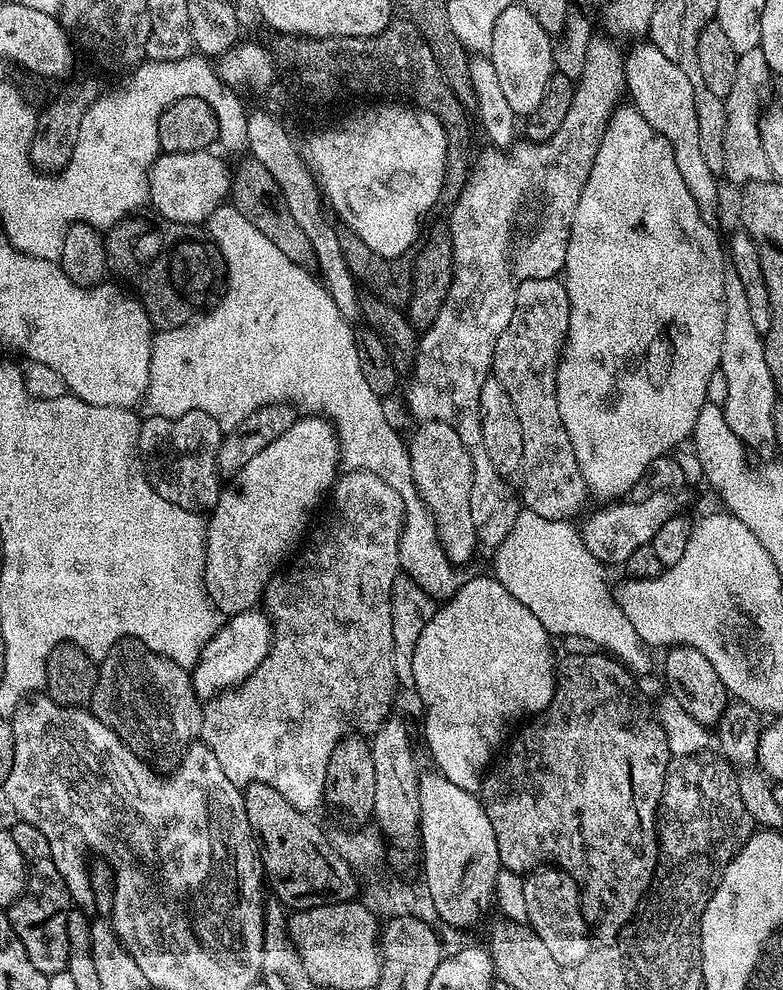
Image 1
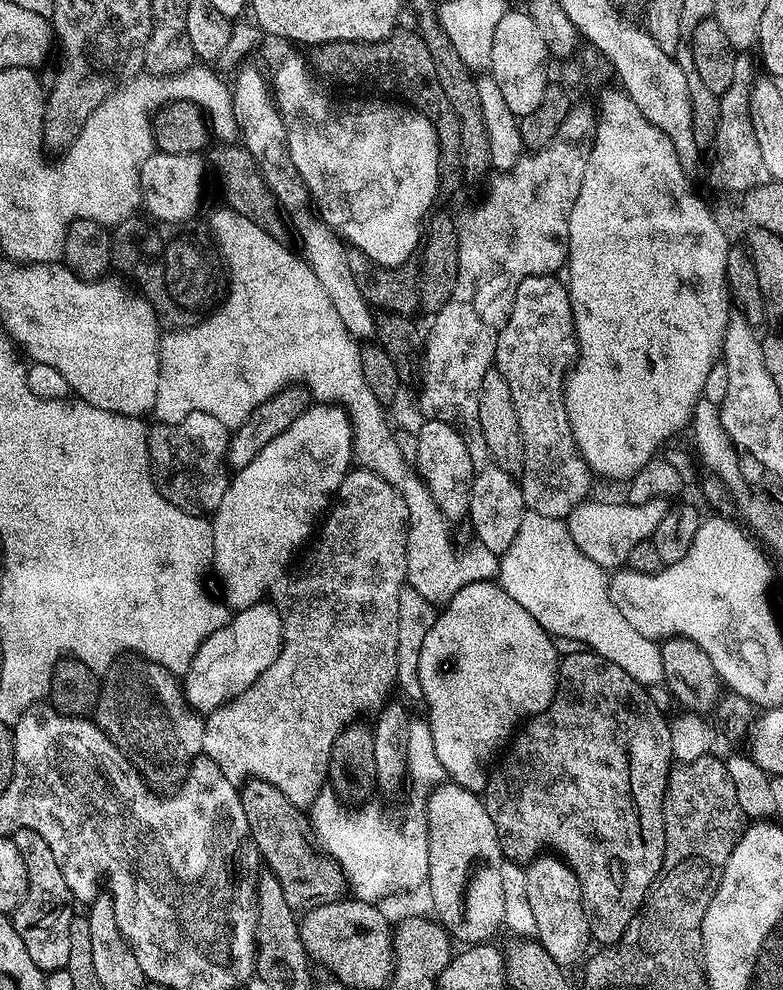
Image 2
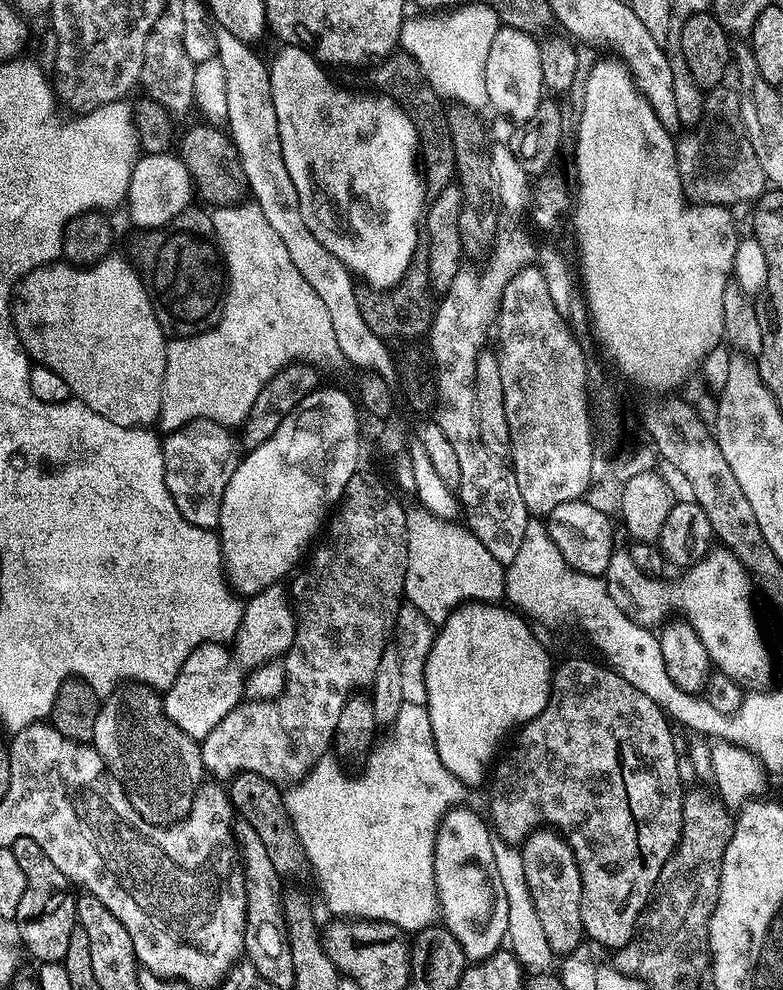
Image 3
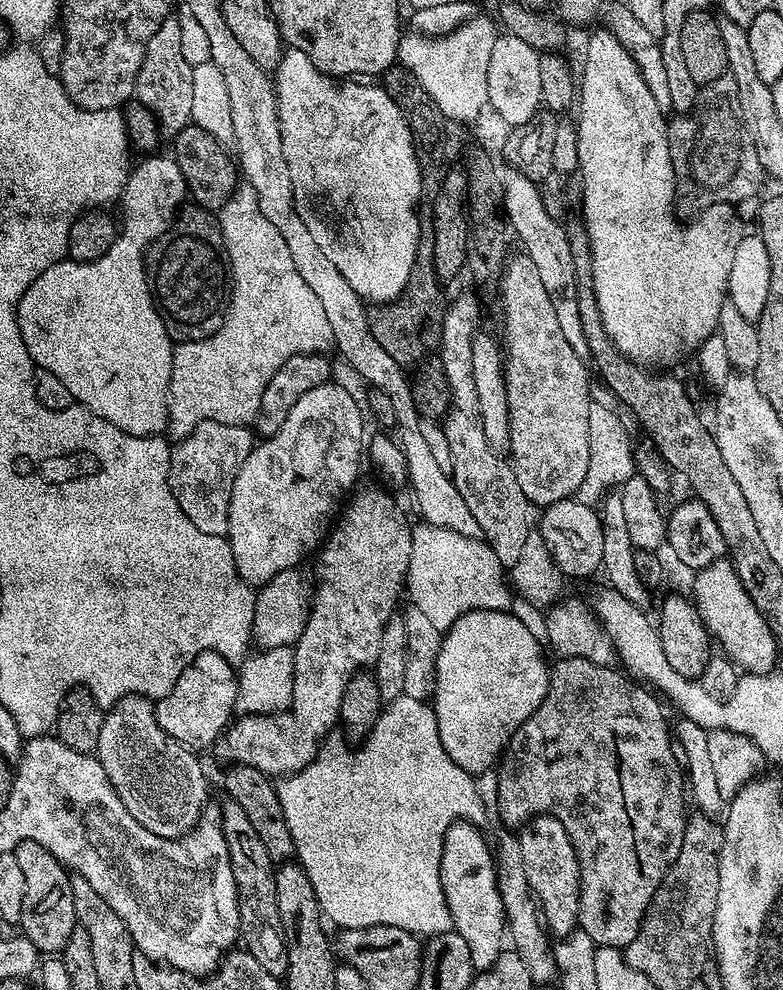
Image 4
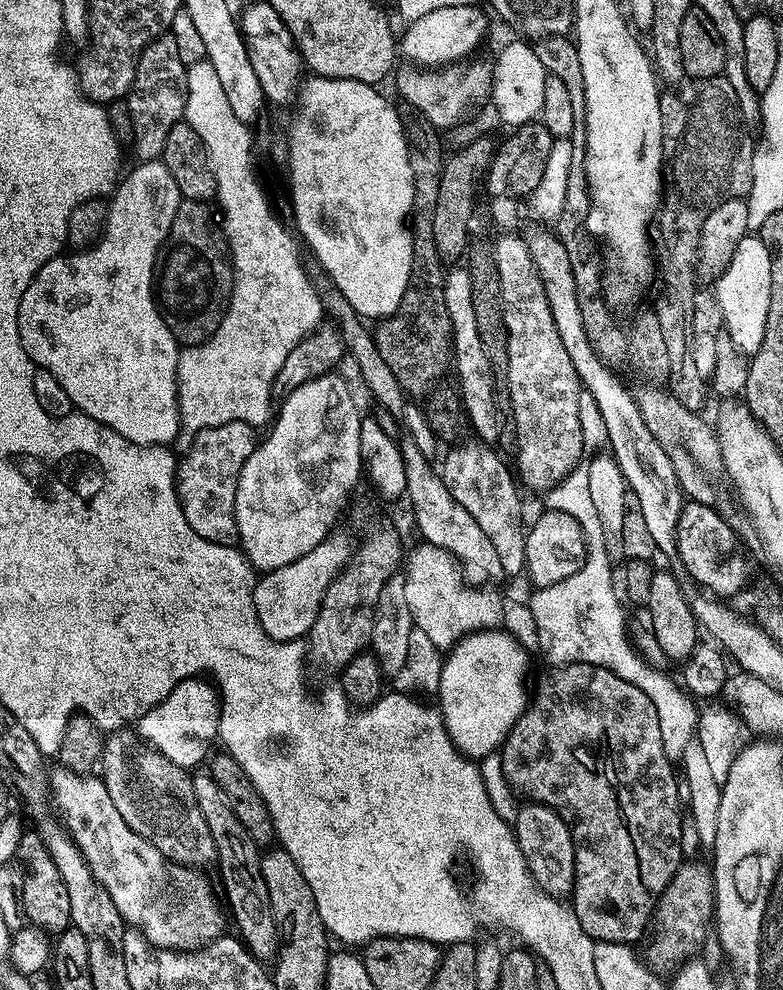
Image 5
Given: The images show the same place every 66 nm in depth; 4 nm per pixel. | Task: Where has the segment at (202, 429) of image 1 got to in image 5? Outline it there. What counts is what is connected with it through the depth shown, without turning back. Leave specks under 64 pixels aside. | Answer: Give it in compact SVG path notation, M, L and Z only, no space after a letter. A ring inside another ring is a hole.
M226 422L222 426L207 428L192 437L185 447L189 448L185 450L184 457L179 457L176 465L176 493L186 514L186 522L190 522L190 530L194 530L198 538L231 548L239 545L234 502L242 466L246 466L246 458L254 454L258 443L256 432L257 429L246 422Z

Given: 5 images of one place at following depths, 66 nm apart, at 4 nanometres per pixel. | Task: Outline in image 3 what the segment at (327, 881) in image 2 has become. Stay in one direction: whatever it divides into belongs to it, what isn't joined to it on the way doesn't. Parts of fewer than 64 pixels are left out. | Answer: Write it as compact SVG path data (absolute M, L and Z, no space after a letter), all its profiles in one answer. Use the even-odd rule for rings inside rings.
M239 772L233 776L227 789L228 797L232 800L233 809L238 813L239 819L252 826L265 843L277 874L281 878L288 878L300 876L304 871L307 873L310 868L308 856L304 853L302 842L294 830L288 807L284 805L285 793L272 781L262 778L262 774L249 772Z

